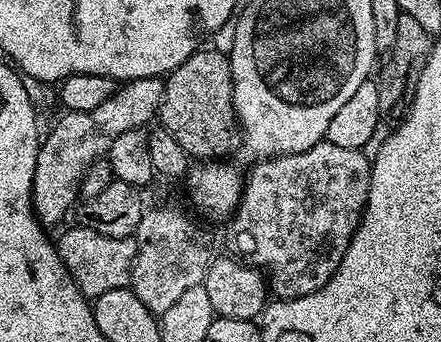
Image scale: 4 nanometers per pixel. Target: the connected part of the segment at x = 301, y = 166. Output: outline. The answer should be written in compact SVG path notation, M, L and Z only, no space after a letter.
M322 141L303 153L262 159L252 166L253 172L247 175L241 188L237 210L227 223L232 254L242 263L264 272L268 290L272 294L274 291L278 300L307 297L331 281L335 269L339 269L339 261L343 261L343 253L347 253L351 245L365 210L371 185L371 163L362 150L343 149Z

